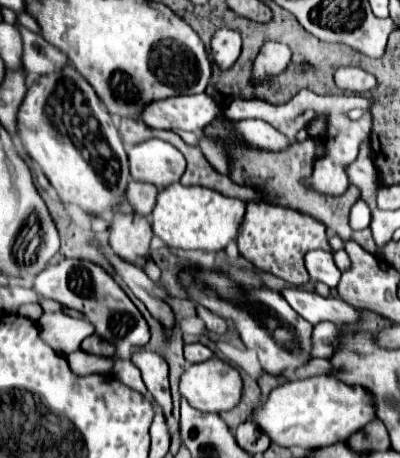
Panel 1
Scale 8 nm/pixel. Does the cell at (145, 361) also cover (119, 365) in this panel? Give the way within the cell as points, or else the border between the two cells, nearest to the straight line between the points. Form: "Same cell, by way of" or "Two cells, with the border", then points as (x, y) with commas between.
Two cells, with the border (130, 360), (132, 361), (132, 364), (135, 364), (136, 368), (140, 370), (142, 380), (144, 381), (145, 387), (148, 389), (149, 395)

